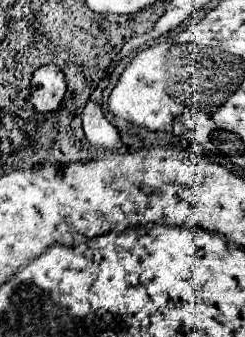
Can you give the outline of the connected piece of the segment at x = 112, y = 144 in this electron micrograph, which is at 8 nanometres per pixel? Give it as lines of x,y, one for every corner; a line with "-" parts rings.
109,73
105,75
105,79
99,83
99,87
93,91
89,103
85,105
85,111
83,111
83,129
85,129
85,135
87,135
87,141
93,145
93,147
101,147
101,149
119,149
123,143
121,143
121,137
119,137
119,131
115,125
111,125
103,111
101,111
101,105
99,105
99,99
101,99
101,91
107,87
107,77

